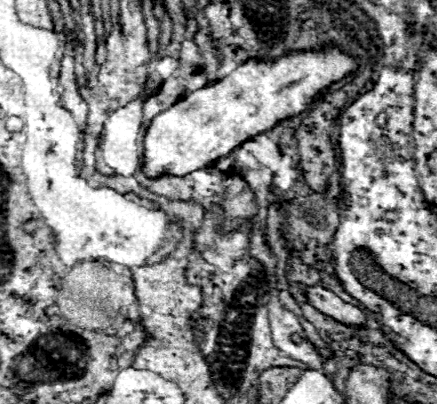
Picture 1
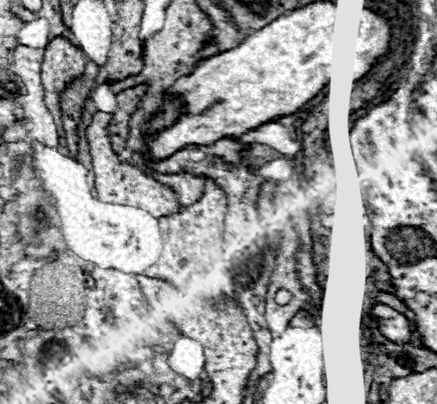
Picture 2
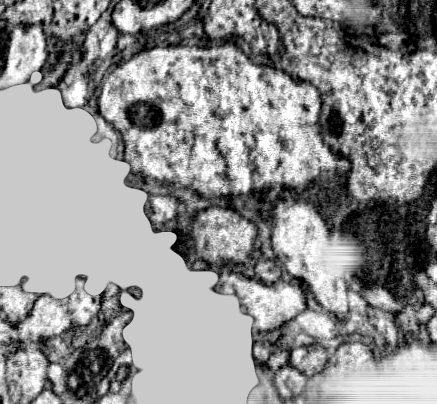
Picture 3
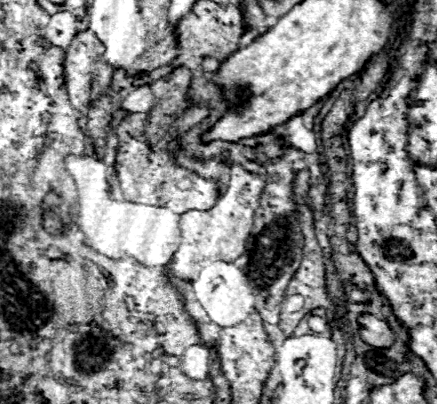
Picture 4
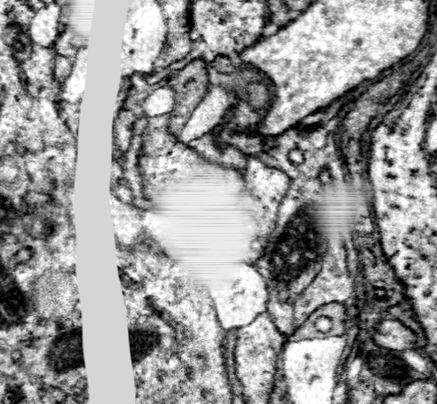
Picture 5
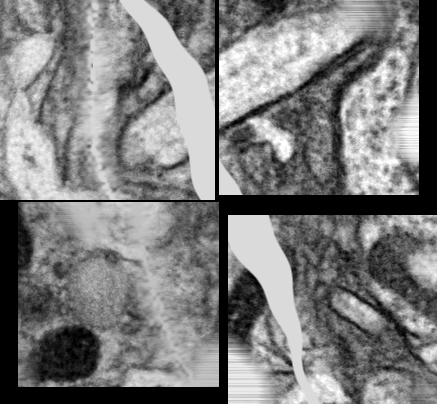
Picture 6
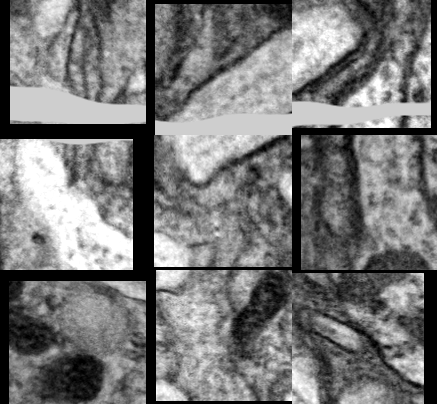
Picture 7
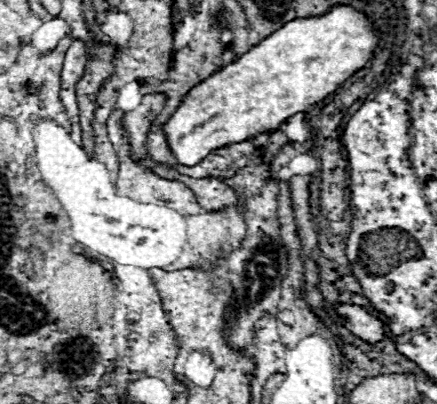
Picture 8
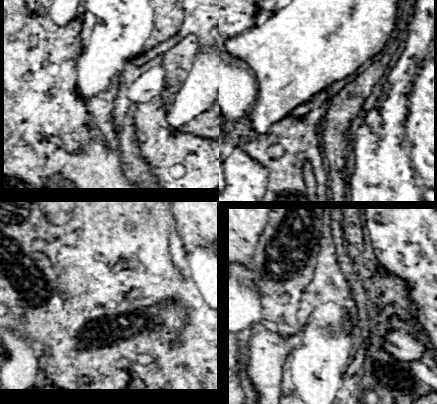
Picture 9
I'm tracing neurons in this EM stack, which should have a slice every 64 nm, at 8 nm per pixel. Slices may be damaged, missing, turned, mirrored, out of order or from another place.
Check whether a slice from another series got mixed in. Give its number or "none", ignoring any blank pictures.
3

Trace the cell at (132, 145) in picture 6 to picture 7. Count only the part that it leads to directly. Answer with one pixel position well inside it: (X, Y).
(288, 72)

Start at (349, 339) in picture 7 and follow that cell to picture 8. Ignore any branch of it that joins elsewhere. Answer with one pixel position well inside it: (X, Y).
(367, 327)

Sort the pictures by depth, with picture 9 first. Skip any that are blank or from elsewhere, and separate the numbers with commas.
9, 5, 4, 2, 8, 7, 6, 1

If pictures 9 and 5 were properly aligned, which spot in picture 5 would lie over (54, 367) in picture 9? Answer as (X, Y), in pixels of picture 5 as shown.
(26, 382)

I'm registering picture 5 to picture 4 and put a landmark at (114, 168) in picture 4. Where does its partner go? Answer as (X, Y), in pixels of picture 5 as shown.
(131, 168)

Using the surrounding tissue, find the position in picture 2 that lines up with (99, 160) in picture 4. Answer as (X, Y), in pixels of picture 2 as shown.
(79, 163)

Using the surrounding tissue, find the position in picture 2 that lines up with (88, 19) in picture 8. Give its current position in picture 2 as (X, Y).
(64, 22)

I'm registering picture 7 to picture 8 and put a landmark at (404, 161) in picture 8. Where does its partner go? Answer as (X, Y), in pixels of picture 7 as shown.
(413, 170)

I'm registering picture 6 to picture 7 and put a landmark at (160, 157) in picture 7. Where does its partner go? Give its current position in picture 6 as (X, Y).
(128, 146)

